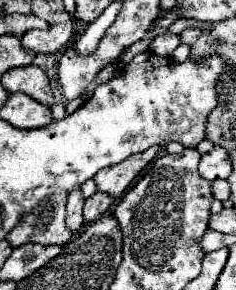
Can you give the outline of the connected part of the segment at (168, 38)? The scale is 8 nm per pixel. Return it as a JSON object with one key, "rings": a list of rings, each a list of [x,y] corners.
{"rings":[[[167,33],[167,35],[159,35],[159,39],[157,41],[153,41],[151,43],[151,53],[155,53],[155,55],[161,55],[161,57],[169,57],[177,47],[179,47],[179,35],[175,35],[175,33]]]}

